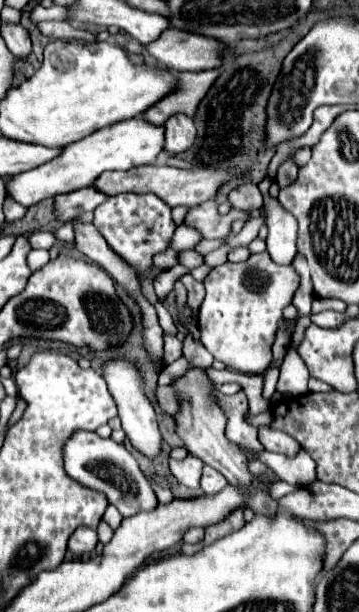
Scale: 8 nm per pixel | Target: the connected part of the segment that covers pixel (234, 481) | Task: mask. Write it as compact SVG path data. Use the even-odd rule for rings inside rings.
M191 367L191 371L185 373L185 377L177 379L173 383L173 387L177 391L181 391L181 411L175 417L175 423L179 427L179 437L185 441L185 447L191 455L199 457L205 465L211 465L213 469L217 469L229 485L235 487L247 487L255 475L251 475L247 471L247 457L241 453L239 445L231 443L225 437L225 415L219 409L219 405L215 403L211 391L215 389L211 385L211 381L205 375L205 369L201 367Z

